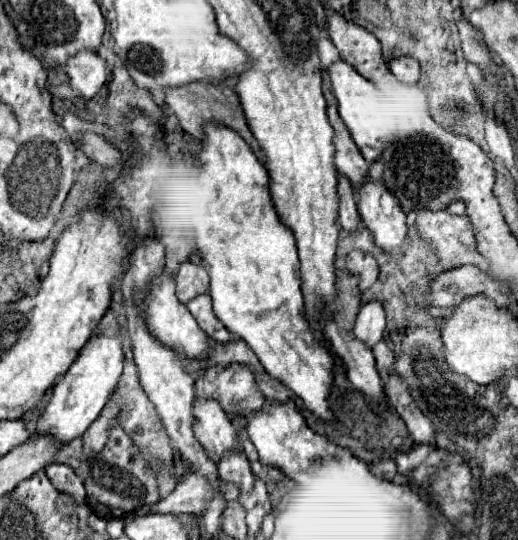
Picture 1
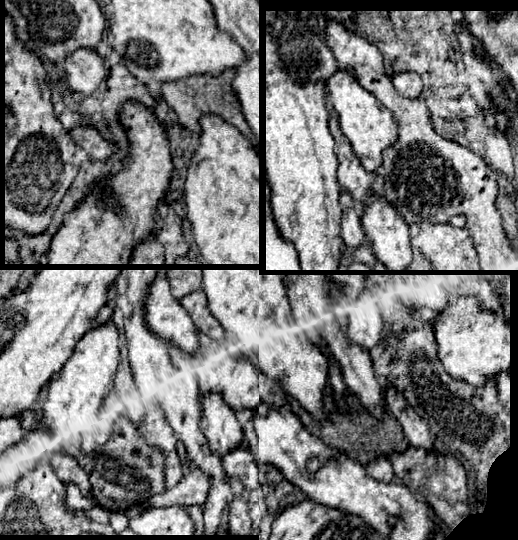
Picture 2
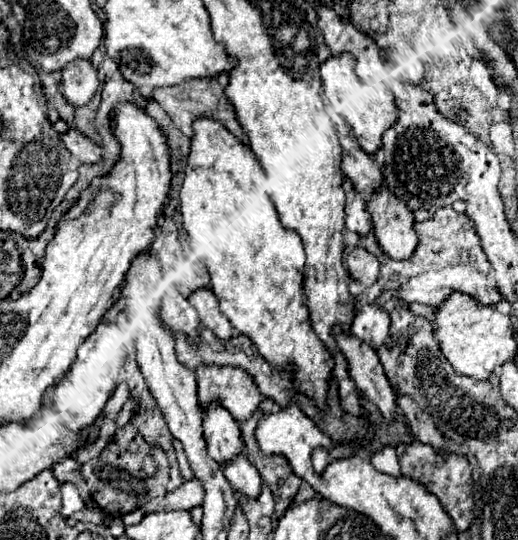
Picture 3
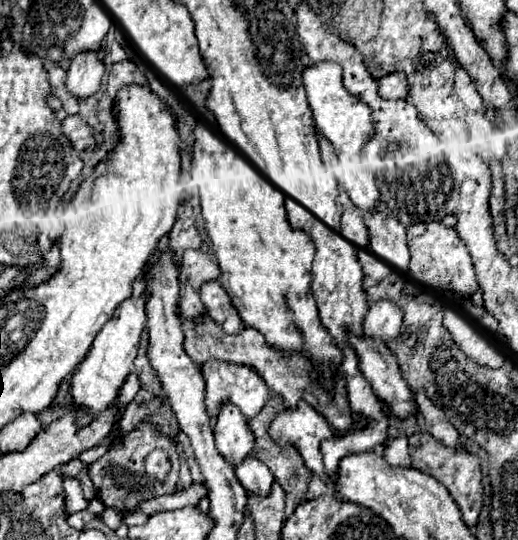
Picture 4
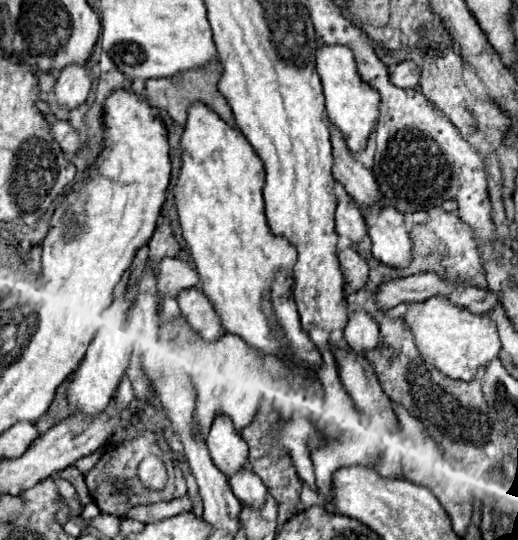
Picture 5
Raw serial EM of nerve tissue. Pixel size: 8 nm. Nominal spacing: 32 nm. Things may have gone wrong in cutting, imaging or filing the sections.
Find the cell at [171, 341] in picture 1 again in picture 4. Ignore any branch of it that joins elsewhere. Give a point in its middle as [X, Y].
[191, 307]

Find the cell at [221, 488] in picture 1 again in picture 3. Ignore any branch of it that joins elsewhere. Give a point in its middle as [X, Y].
[191, 494]

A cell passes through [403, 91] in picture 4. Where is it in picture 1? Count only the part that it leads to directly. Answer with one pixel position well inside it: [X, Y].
[407, 69]

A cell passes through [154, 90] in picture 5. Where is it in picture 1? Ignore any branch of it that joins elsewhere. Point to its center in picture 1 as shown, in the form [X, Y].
[198, 104]

